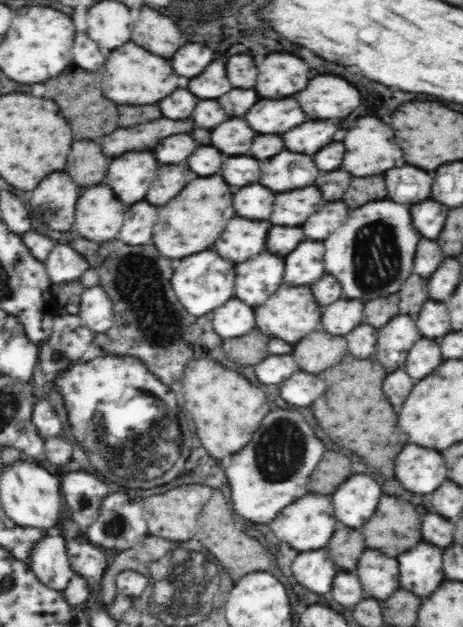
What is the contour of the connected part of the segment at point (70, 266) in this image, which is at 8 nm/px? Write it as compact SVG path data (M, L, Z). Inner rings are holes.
M58 243L52 248L44 263L51 284L56 284L56 286L77 281L88 269L86 259L82 259L76 250L68 245L58 245Z

